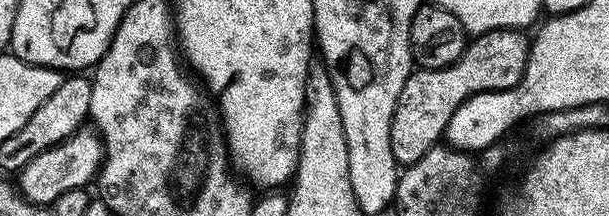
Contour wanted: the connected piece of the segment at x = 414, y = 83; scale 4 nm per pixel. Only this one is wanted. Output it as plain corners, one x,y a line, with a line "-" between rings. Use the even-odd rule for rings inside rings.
496,29
490,33
476,34
466,44
461,58
442,69
414,68
409,74
407,83
403,83
403,91
399,95
399,103
395,107
393,126
391,127
391,151
395,155
398,166
414,165
427,151
444,138
445,129
451,123
451,115
471,95
476,93
498,93
504,89
514,89
525,74
525,64
529,58
530,38
520,29

